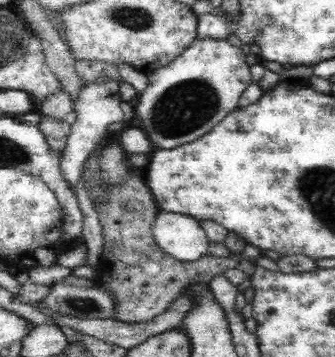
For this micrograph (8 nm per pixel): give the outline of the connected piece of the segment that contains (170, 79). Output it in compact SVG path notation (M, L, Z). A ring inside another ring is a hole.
M196 39L178 59L147 75L147 88L135 108L152 144L170 150L204 136L239 107L242 93L254 82L247 54L219 39Z

